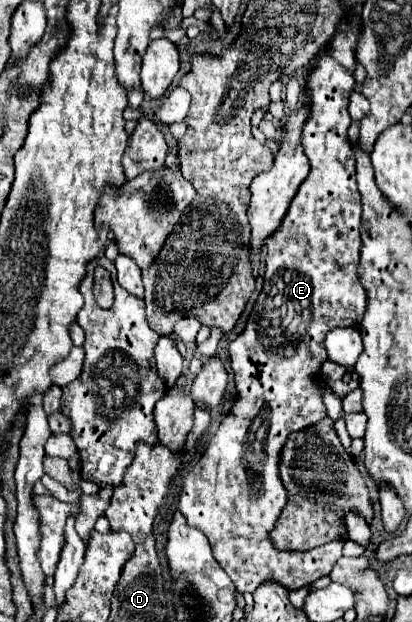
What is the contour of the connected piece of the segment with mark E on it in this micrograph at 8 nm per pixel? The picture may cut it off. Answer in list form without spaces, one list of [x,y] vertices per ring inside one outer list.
[[[349,16],[349,20],[345,18],[345,22],[341,20],[333,40],[325,48],[321,48],[317,64],[311,70],[311,114],[307,124],[303,126],[303,146],[311,162],[311,172],[291,200],[291,206],[279,230],[275,230],[275,234],[271,234],[271,238],[267,238],[265,242],[267,270],[263,290],[255,300],[245,330],[229,344],[237,390],[231,412],[223,418],[201,460],[185,476],[179,496],[181,514],[191,526],[199,528],[207,536],[215,560],[221,564],[221,568],[227,572],[237,592],[241,594],[257,590],[263,582],[279,582],[287,590],[297,590],[327,576],[339,556],[343,556],[345,538],[307,551],[277,550],[275,546],[271,546],[271,528],[263,528],[263,514],[281,512],[281,508],[287,504],[287,490],[279,478],[279,454],[283,450],[283,442],[287,442],[289,434],[321,422],[327,416],[317,378],[319,366],[327,360],[327,350],[323,350],[323,338],[333,328],[359,326],[367,306],[365,290],[357,278],[361,248],[361,194],[355,182],[353,146],[347,138],[347,128],[351,124],[347,104],[351,92],[355,90],[353,68],[357,64],[355,46],[359,30],[359,16]]]

